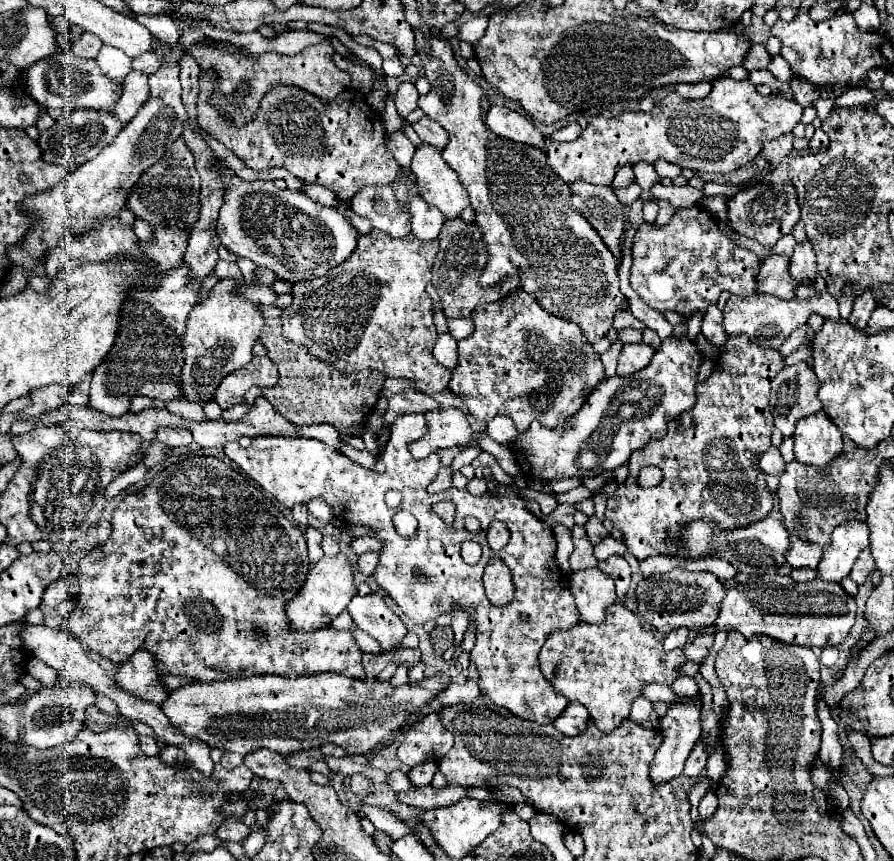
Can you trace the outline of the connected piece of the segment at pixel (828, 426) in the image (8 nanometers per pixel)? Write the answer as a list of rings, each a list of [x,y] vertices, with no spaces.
[[[814,413],[796,423],[794,453],[800,463],[824,467],[842,453],[842,433],[826,413]]]

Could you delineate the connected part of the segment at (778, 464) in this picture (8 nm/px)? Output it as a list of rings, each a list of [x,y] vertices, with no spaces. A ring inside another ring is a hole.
[[[770,445],[768,451],[762,453],[762,459],[760,459],[760,467],[770,473],[770,475],[778,475],[778,473],[784,473],[784,459],[778,451],[778,447]]]

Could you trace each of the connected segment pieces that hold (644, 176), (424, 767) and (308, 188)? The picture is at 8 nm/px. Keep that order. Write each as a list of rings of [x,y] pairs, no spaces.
[[[638,161],[638,163],[634,165],[634,175],[636,175],[636,183],[638,183],[644,191],[648,191],[654,183],[660,181],[656,169],[654,169],[650,163],[646,163],[646,161]]]
[[[420,763],[416,767],[410,769],[410,781],[416,785],[416,787],[422,787],[422,785],[430,785],[434,773],[438,769],[438,763]]]
[[[306,183],[304,185],[304,193],[310,199],[316,199],[320,205],[328,205],[334,207],[336,205],[336,193],[324,185],[314,185],[314,183]]]

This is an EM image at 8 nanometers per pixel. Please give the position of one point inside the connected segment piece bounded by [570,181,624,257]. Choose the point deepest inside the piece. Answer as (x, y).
(599, 204)

